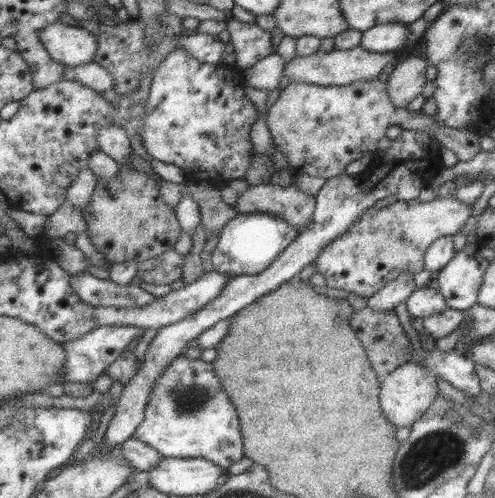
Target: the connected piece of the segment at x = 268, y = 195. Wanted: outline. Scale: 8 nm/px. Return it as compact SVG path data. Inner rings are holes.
M254 184L239 194L232 207L237 214L255 213L285 221L299 230L312 218L316 198L292 185Z

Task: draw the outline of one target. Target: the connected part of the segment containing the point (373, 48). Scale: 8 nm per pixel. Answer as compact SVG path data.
M376 24L362 33L359 47L369 53L385 54L407 45L407 24Z

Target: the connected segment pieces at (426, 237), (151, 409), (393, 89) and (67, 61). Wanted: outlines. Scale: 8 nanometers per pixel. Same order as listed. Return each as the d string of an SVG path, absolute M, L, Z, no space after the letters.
M454 196L434 197L431 201L417 199L397 201L385 198L361 213L312 260L316 272L325 279L325 291L346 297L369 298L400 272L415 274L424 269L427 247L440 236L453 236L463 226L472 204L463 204Z
M183 354L175 356L163 372L152 380L143 416L143 420L137 425L132 436L154 448L163 457L184 459L201 457L215 466L228 468L244 456L236 408L229 402L227 393L221 388L211 362L203 362L199 358L186 358Z
M407 56L394 64L393 71L385 83L393 106L405 109L413 98L420 94L426 84L427 65L419 56Z
M53 22L41 30L39 39L47 55L63 66L87 64L97 50L91 33L61 22Z

